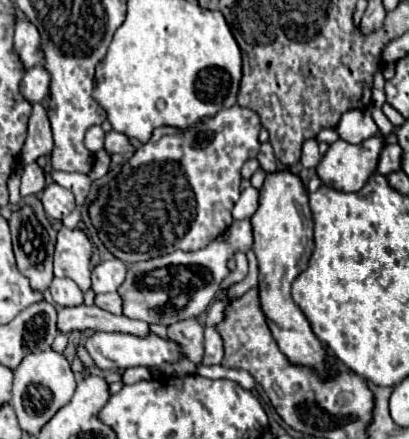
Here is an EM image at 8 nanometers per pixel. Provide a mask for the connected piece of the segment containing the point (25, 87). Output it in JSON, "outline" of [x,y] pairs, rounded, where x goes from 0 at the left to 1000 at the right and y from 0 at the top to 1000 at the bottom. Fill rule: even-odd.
{"outline":[[[78,153],[59,166],[59,180],[49,189],[49,212],[73,235],[98,235],[117,216],[122,171],[108,153]]]}

